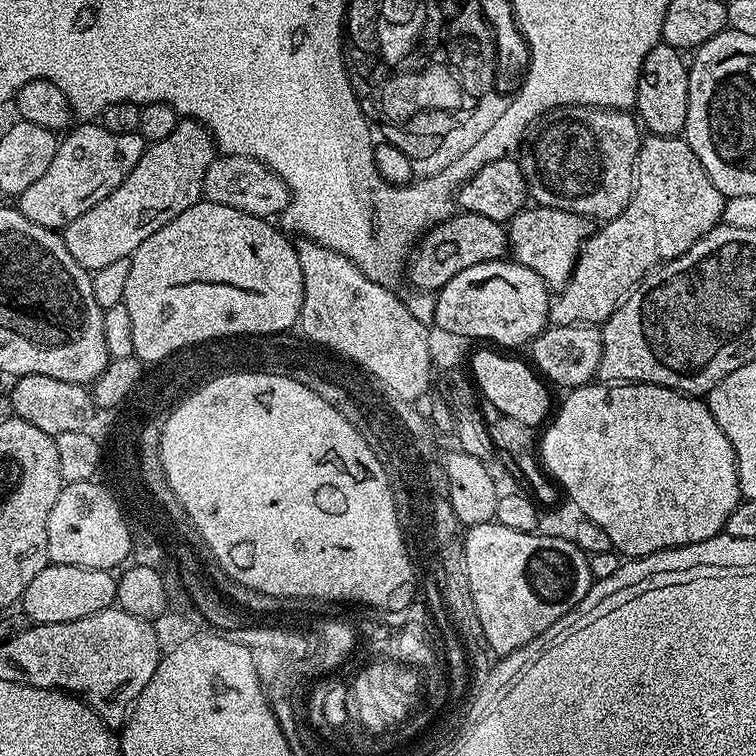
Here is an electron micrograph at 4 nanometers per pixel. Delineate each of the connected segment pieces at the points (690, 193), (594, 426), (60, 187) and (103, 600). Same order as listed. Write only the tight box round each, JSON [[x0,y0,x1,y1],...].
[[548,135,725,326],[538,382,742,557],[18,122,146,230],[19,562,117,624]]

